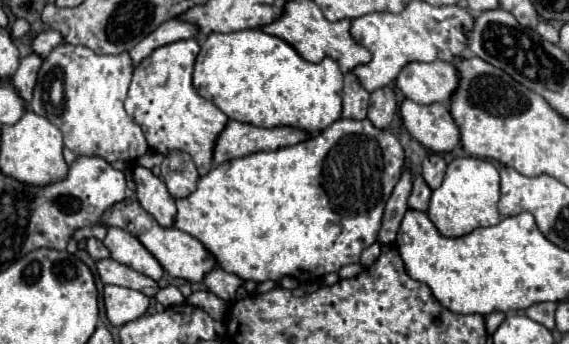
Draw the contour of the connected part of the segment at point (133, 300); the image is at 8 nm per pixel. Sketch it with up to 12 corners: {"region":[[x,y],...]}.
{"region":[[105,286],[109,322],[137,320],[149,298],[131,288]]}

